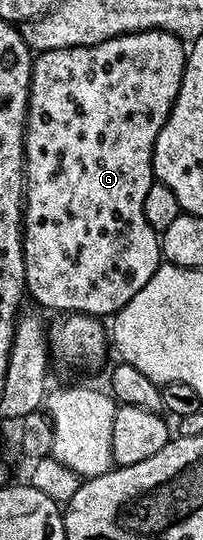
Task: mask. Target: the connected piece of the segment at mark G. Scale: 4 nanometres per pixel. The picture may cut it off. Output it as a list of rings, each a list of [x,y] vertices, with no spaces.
[[[136,31],[130,35],[117,35],[90,47],[51,49],[34,58],[29,82],[29,110],[25,112],[25,193],[23,196],[23,230],[21,248],[25,250],[25,289],[41,307],[50,307],[60,313],[80,313],[98,317],[112,317],[151,281],[163,262],[159,232],[149,224],[143,213],[143,200],[153,184],[153,150],[159,129],[167,121],[181,88],[185,72],[187,47],[175,35],[166,31]]]

